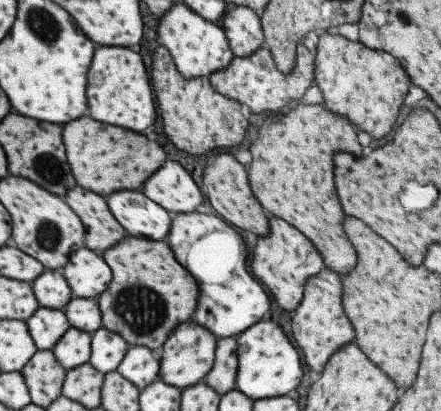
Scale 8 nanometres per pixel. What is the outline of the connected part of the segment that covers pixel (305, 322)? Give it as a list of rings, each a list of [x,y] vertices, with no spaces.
[[[323,267],[317,274],[305,279],[301,302],[293,310],[290,322],[291,333],[303,355],[303,361],[317,373],[323,369],[327,357],[332,355],[337,347],[353,339],[353,327],[341,309],[339,297],[341,297],[339,277],[333,273],[333,270]]]

